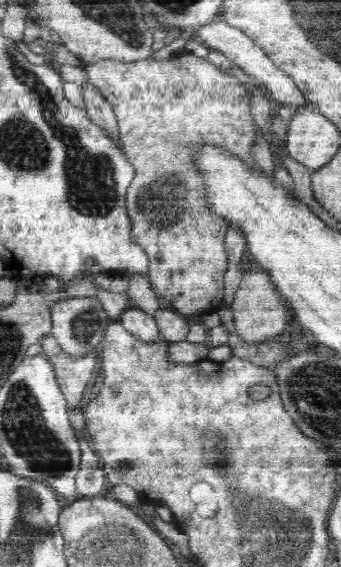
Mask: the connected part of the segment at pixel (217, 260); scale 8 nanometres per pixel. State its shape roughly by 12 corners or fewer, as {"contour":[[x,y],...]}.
{"contour":[[186,51],[87,67],[136,171],[129,242],[183,316],[224,303],[230,227],[195,143],[251,159],[233,74]]}

